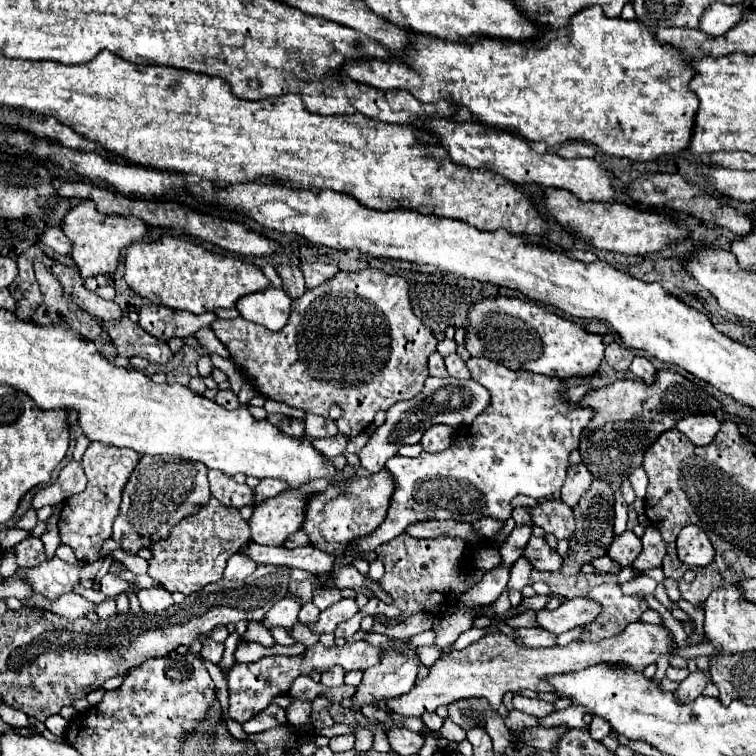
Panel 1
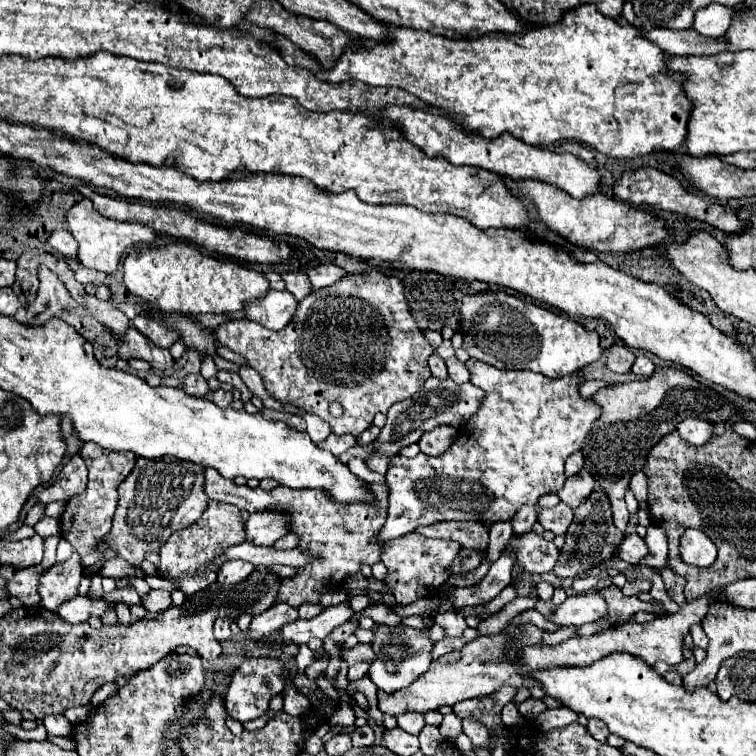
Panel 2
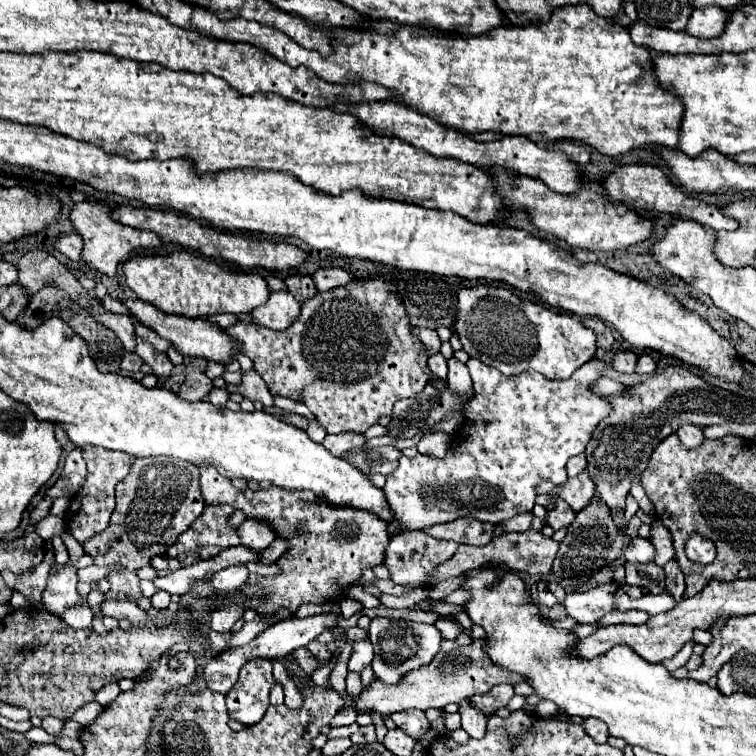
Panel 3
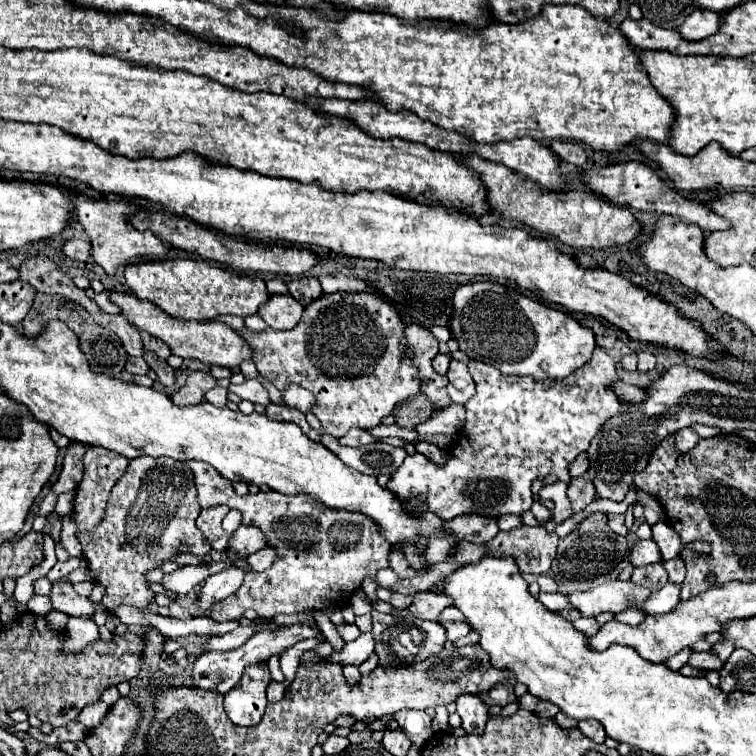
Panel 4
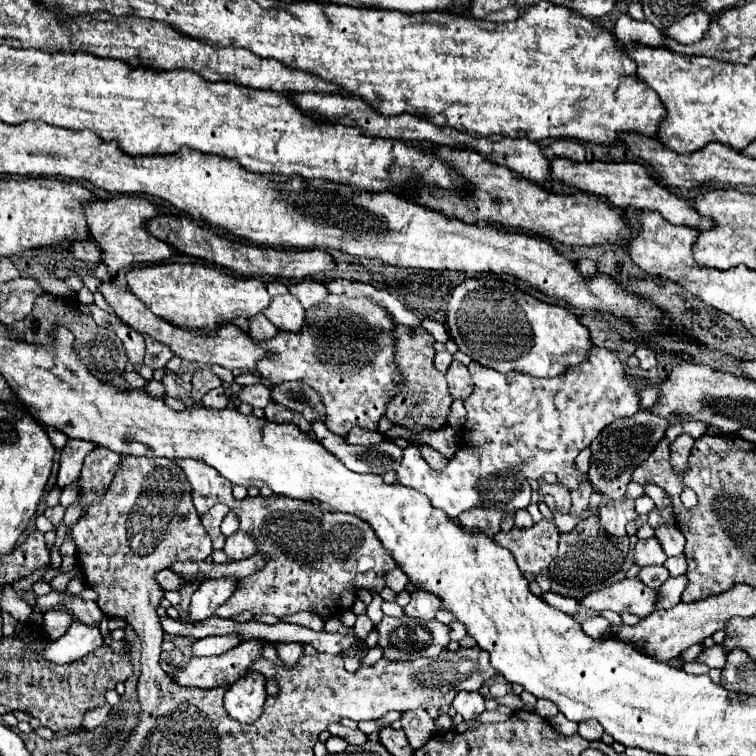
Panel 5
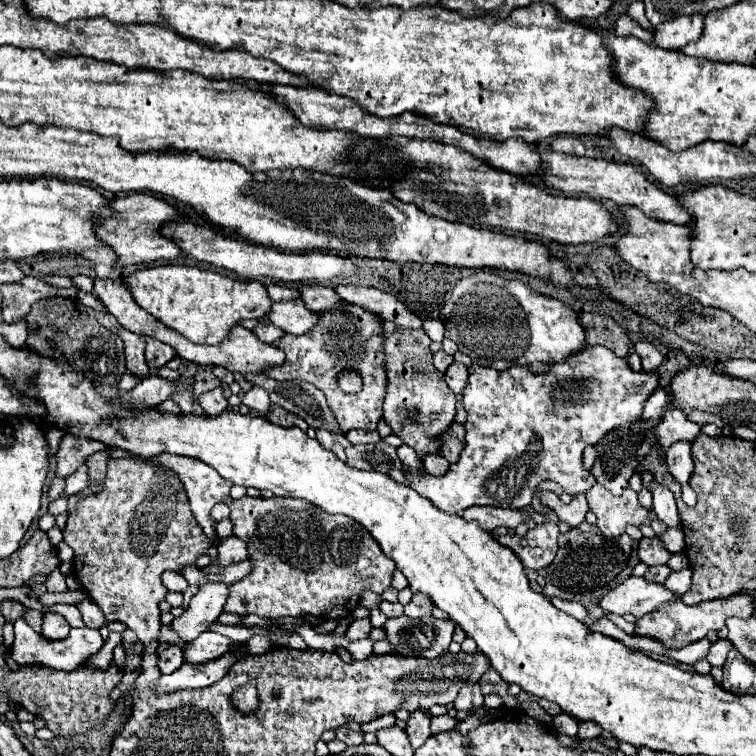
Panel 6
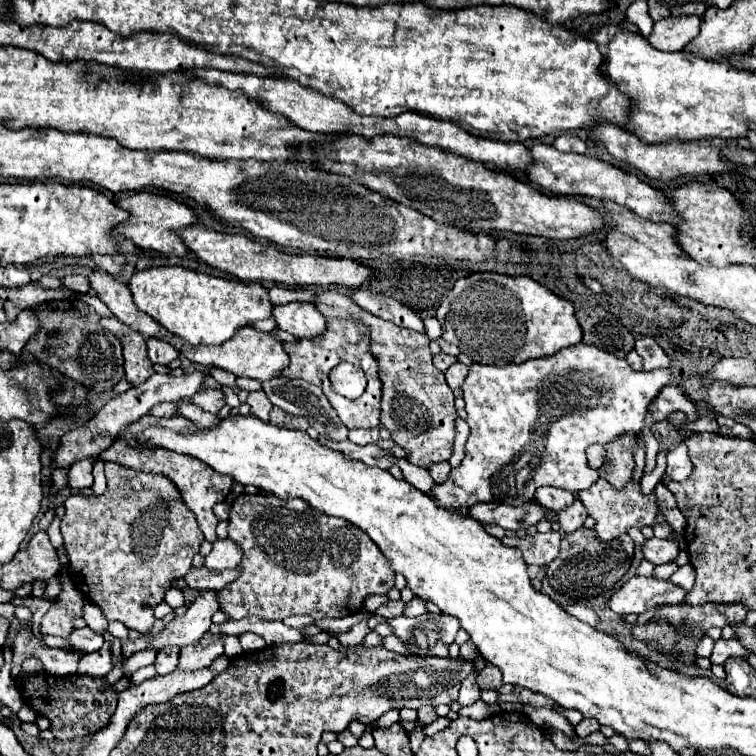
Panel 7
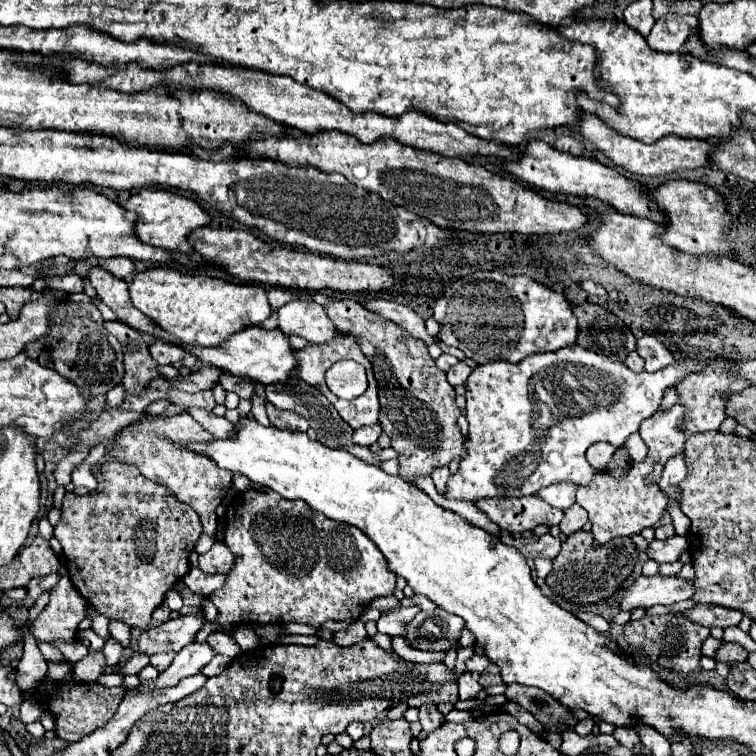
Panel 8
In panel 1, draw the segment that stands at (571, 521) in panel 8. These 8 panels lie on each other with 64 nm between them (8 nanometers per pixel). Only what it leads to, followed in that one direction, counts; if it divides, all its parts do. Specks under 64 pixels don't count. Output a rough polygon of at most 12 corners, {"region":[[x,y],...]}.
{"region":[[584,464],[568,470],[562,502],[578,504],[592,484],[592,474]]}

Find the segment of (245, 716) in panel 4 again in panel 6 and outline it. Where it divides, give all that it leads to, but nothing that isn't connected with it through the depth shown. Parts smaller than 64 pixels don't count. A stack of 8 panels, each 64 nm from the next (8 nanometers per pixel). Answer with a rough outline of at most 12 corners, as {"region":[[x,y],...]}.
{"region":[[256,684],[238,688],[232,704],[242,712],[256,710]]}

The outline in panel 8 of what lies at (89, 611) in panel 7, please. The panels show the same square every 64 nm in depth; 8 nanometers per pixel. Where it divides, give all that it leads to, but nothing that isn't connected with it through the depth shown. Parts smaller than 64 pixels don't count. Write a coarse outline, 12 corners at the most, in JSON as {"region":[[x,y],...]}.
{"region":[[102,614],[92,618],[92,630],[108,638],[108,618]]}

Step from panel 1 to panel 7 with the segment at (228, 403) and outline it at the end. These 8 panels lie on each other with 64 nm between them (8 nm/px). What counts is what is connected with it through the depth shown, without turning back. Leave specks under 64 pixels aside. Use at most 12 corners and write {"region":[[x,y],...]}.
{"region":[[202,388],[190,398],[206,412],[218,414],[224,406],[220,390]]}

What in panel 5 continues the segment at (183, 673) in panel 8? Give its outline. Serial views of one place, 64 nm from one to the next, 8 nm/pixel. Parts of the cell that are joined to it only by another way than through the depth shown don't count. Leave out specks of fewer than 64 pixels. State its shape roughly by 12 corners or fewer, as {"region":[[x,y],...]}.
{"region":[[206,636],[192,656],[220,656],[240,644],[238,636]]}

